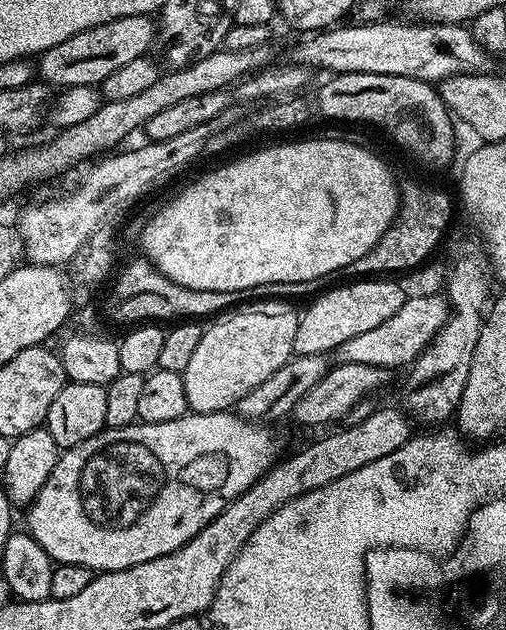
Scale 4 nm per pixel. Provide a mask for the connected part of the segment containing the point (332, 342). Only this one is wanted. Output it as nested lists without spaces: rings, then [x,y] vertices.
[[[351,280],[348,286],[335,286],[324,289],[323,293],[312,297],[309,305],[311,307],[305,309],[299,315],[299,323],[297,324],[297,336],[295,337],[295,354],[325,354],[330,355],[335,352],[338,347],[347,340],[358,336],[361,332],[372,331],[377,324],[382,324],[389,316],[394,316],[397,310],[405,304],[409,297],[408,291],[403,291],[401,287],[395,283],[395,280]]]

